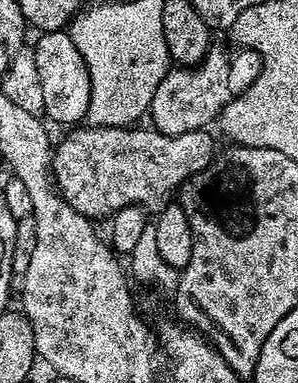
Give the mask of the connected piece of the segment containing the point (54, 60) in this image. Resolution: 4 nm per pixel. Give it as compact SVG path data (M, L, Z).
M67 30L45 32L38 38L40 40L34 41L33 47L37 58L37 74L41 78L41 91L45 101L42 115L52 125L53 123L71 124L67 126L82 125L87 119L91 101L91 83L85 58L81 58L81 50L73 46L73 38Z

